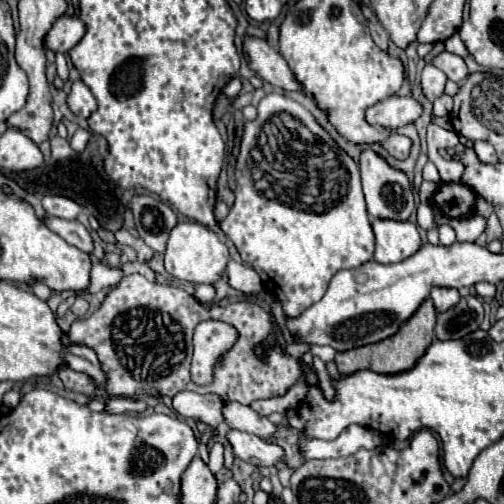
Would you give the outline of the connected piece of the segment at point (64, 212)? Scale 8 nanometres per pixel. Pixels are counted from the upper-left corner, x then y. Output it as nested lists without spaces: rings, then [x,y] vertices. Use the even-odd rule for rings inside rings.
[[[61,195],[43,197],[43,207],[45,207],[47,215],[61,217],[61,219],[75,219],[79,215],[79,211],[81,211],[81,207],[73,199],[61,197]]]

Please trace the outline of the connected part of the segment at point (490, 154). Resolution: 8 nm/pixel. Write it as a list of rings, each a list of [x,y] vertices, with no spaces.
[[[475,141],[473,143],[473,149],[475,149],[477,157],[483,163],[497,163],[497,153],[493,151],[493,145],[491,143],[487,143],[487,141]]]

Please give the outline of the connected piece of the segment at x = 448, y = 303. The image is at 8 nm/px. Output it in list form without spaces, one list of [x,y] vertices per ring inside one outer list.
[[[433,287],[431,289],[431,299],[433,299],[437,311],[447,311],[449,307],[457,305],[457,301],[461,299],[461,295],[453,287]]]

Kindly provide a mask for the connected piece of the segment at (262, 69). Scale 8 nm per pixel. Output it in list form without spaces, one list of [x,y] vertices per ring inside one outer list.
[[[245,37],[245,53],[249,55],[249,67],[267,83],[283,91],[305,93],[303,85],[297,81],[283,55],[277,49],[273,49],[265,39]]]

